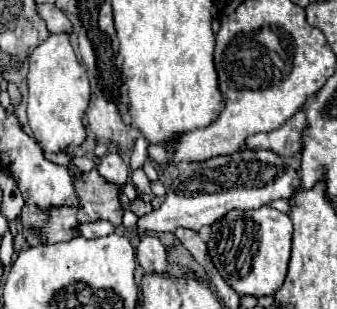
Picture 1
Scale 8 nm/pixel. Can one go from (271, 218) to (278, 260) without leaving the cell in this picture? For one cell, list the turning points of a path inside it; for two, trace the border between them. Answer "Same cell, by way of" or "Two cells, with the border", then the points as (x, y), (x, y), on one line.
Same cell, by way of (266, 239)

